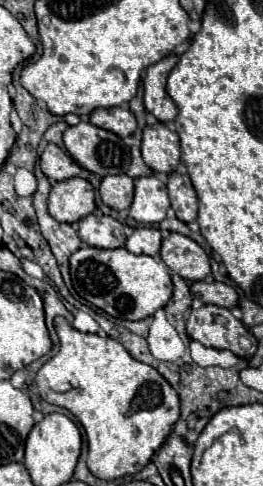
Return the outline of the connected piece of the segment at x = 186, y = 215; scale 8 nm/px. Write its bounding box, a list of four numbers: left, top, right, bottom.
[168,173,198,223]

